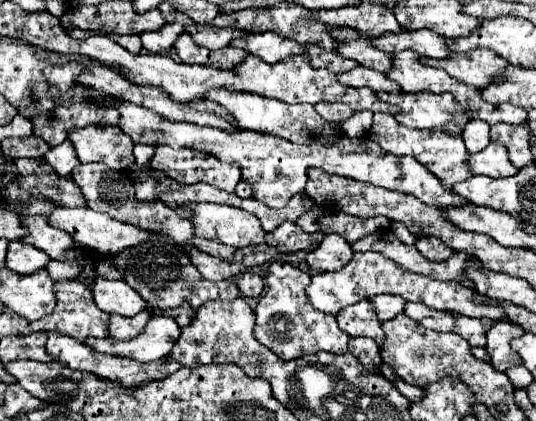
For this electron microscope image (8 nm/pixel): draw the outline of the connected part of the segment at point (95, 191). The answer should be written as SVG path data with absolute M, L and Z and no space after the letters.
M86 163L86 165L78 165L74 169L74 173L70 173L70 177L78 183L80 191L84 193L86 205L90 209L94 209L94 211L102 211L102 213L106 213L106 215L110 215L110 217L114 217L118 221L142 227L142 229L152 231L152 233L168 235L180 245L188 243L194 237L192 223L178 217L178 213L172 207L168 207L166 203L162 203L162 201L156 201L154 205L140 203L134 197L134 183L132 183L132 179L128 177L126 171L112 171L110 167L106 167L102 163Z

